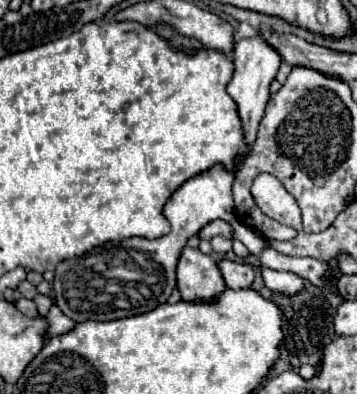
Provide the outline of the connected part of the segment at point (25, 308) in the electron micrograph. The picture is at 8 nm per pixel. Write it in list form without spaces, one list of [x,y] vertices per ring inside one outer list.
[[[20,299],[18,303],[16,303],[16,307],[18,307],[18,311],[22,313],[22,315],[26,315],[26,317],[38,317],[38,311],[36,311],[36,305],[34,305],[34,301],[32,299]]]

